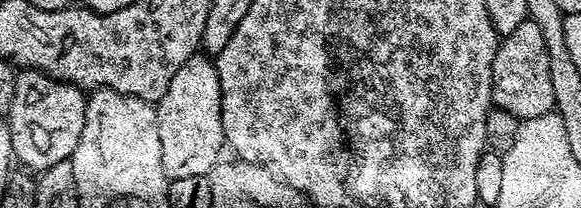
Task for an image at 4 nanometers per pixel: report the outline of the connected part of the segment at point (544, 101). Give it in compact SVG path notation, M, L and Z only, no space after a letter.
M529 19L515 26L515 30L511 30L511 34L504 36L497 45L497 53L493 59L493 104L507 114L517 116L520 121L539 118L554 111L547 46L543 42L543 34L539 34L539 26L535 26L535 22Z

